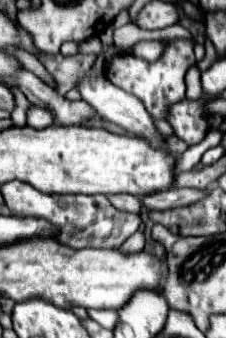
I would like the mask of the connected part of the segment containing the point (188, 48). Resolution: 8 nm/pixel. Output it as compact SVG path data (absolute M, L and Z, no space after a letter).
M172 40L168 44L168 48L164 50L164 54L156 60L156 62L148 62L144 58L138 58L130 52L122 52L116 54L106 70L106 78L116 84L118 88L122 88L124 92L140 98L146 106L146 110L154 116L154 118L164 118L166 114L166 106L170 106L172 102L176 104L178 100L184 100L186 94L186 86L184 86L184 76L186 72L196 64L194 52L192 52L194 44L188 40Z

